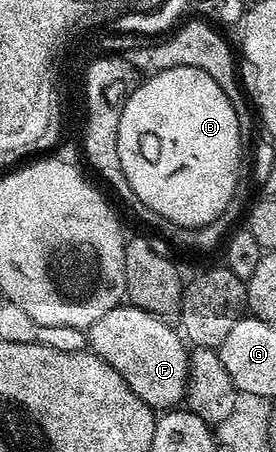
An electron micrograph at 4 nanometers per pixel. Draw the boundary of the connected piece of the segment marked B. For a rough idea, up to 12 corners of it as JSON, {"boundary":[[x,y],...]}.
{"boundary":[[171,67],[119,120],[139,200],[189,228],[223,214],[242,176],[235,108]]}

